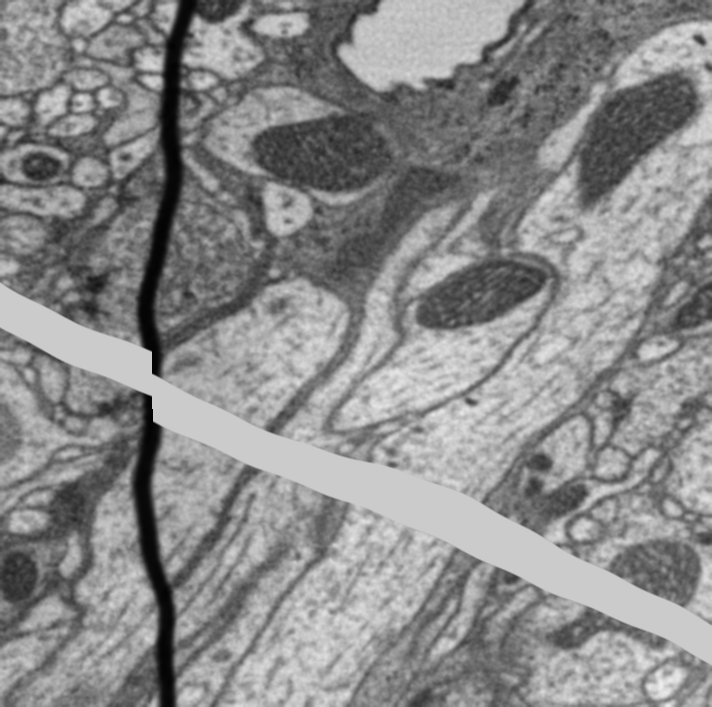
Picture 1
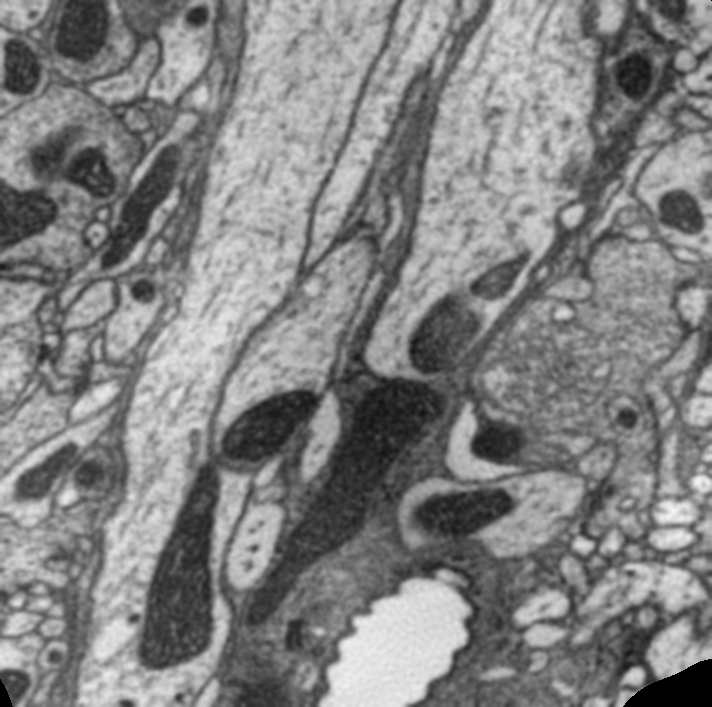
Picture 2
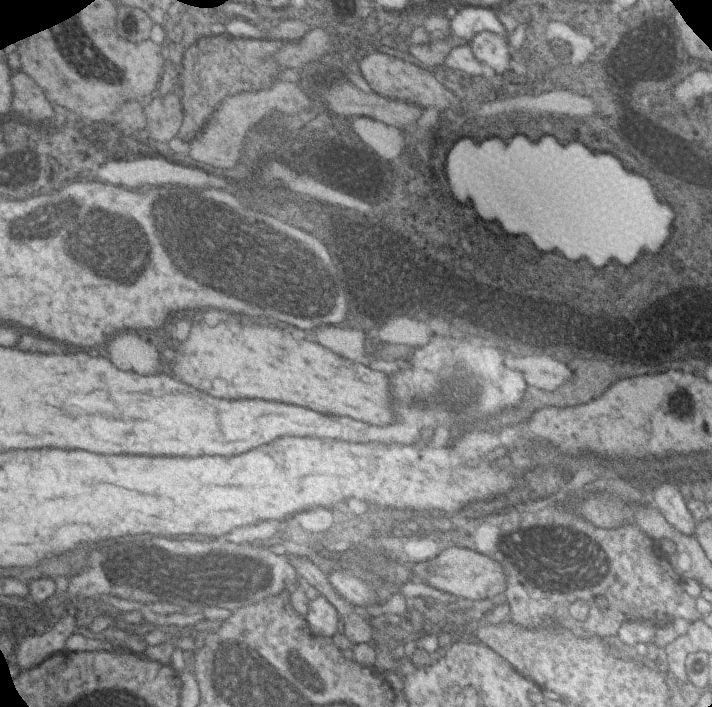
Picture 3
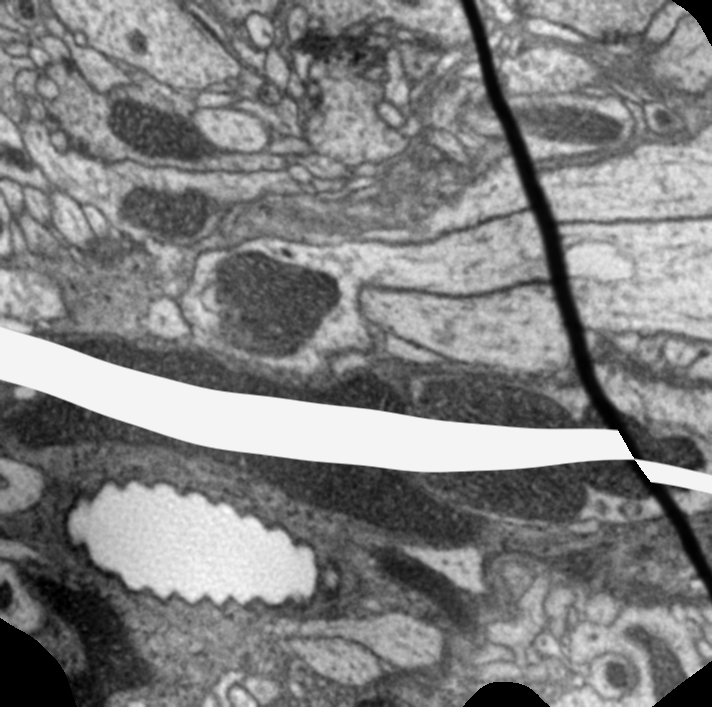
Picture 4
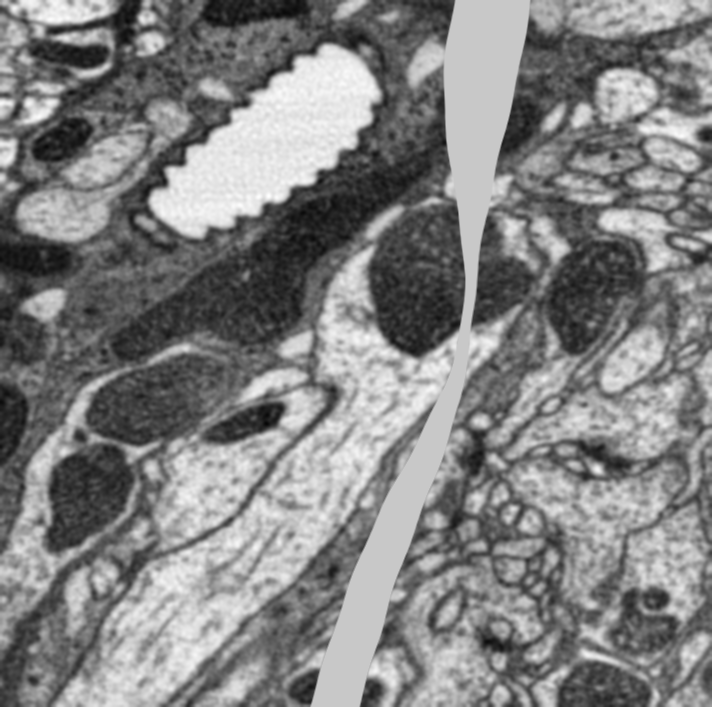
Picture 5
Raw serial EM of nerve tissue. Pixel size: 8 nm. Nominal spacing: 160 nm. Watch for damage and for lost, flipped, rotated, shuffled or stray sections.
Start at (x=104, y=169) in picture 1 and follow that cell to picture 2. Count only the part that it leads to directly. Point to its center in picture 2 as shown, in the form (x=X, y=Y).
(x=699, y=410)

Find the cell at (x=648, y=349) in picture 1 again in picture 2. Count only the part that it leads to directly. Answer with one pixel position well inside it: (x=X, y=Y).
(x=94, y=397)

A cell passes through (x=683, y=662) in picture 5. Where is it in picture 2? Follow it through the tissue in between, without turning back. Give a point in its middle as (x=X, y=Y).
(x=1, y=69)

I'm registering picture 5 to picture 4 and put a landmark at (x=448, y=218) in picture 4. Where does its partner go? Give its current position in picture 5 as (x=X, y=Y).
(x=382, y=483)

